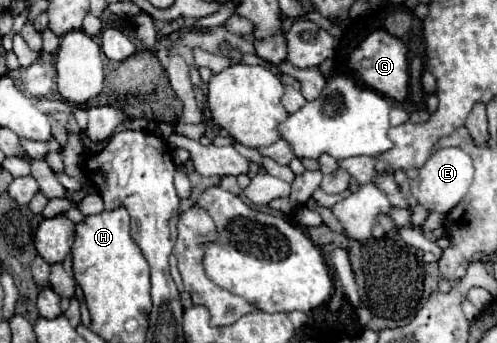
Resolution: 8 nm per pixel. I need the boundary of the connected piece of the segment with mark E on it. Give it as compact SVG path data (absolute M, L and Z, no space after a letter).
M439 148L427 160L427 164L419 170L419 176L415 180L411 180L411 194L427 210L447 214L467 194L467 190L471 186L471 180L473 180L473 160L471 160L471 156L461 148Z

